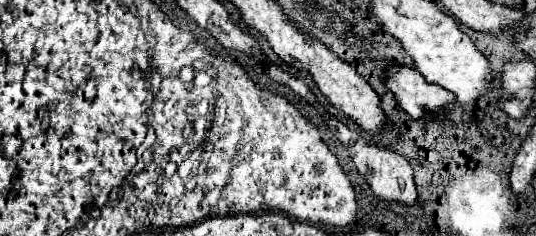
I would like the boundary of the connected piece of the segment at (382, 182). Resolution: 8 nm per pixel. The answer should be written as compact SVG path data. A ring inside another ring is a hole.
M343 122L337 124L339 134L343 134L343 142L349 146L355 146L355 159L352 160L357 166L360 174L369 174L369 184L373 188L373 192L381 198L381 200L397 200L401 204L413 204L417 200L417 190L415 190L415 182L413 182L413 170L411 164L405 156L389 150L389 148L379 148L375 144L371 144L369 140L363 140L355 130L347 128Z

